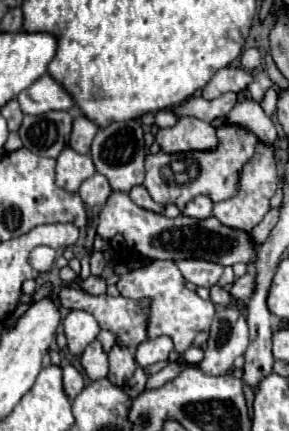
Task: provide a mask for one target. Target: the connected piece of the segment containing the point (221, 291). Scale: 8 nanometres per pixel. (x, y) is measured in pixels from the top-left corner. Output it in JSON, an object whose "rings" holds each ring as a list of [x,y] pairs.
{"rings":[[[212,286],[212,302],[218,306],[230,306],[232,304],[232,296],[228,292],[228,288],[220,288],[220,286]]]}

